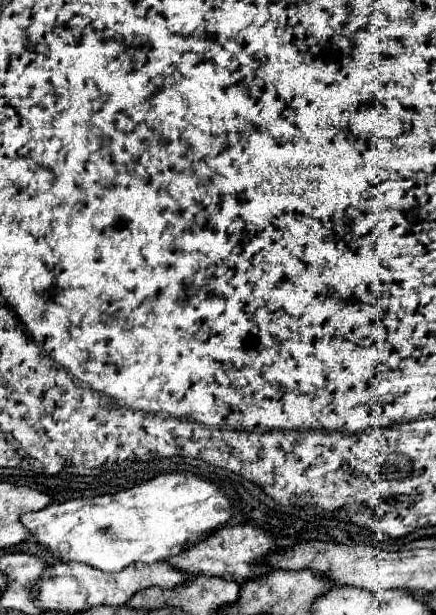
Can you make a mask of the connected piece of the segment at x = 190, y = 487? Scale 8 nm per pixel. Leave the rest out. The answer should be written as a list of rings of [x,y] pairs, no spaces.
[[[165,473],[151,481],[141,483],[139,487],[119,491],[115,495],[99,495],[93,499],[71,499],[65,503],[53,503],[41,511],[27,513],[21,517],[21,523],[29,529],[35,537],[35,543],[43,549],[51,551],[53,557],[71,563],[85,563],[105,573],[123,571],[131,563],[157,563],[165,561],[191,543],[213,533],[225,521],[231,519],[231,501],[229,497],[213,483],[199,479],[195,475],[181,475],[181,473]]]

